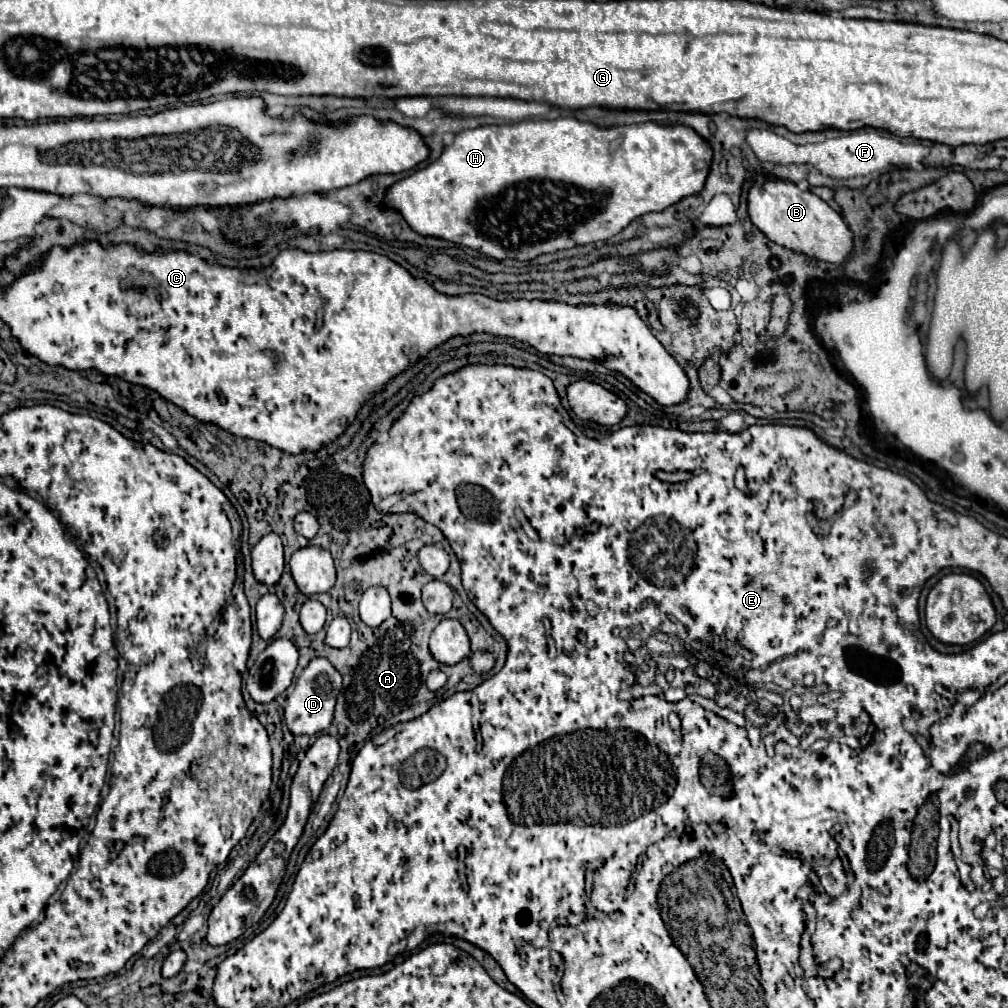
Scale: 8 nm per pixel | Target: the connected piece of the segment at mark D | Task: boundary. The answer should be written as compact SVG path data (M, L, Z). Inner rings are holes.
M324 657L312 659L308 663L308 667L296 679L294 689L286 699L288 703L284 709L284 719L286 719L288 729L294 735L316 735L316 733L328 729L332 723L332 717L334 717L334 705L336 705L336 697L338 697L340 689L342 689L342 677L336 671L336 667Z

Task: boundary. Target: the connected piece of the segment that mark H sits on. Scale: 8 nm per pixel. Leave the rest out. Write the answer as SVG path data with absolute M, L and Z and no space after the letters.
M558 117L558 119L526 119L520 123L508 123L508 125L486 125L478 129L466 129L456 135L454 143L444 149L444 153L432 161L430 165L414 171L406 179L394 183L388 187L384 205L392 207L402 213L402 217L408 221L408 225L420 233L420 235L434 235L440 239L448 239L456 245L466 245L476 251L482 251L484 255L492 259L520 259L520 261L530 261L542 253L554 253L560 249L570 249L574 245L586 245L592 241L604 241L622 231L632 219L650 213L650 211L662 211L668 205L678 203L686 195L694 195L702 189L708 169L710 169L710 159L712 159L712 149L704 145L704 139L694 131L684 125L674 125L674 127L662 127L652 121L648 123L638 123L638 125L624 125L624 127L610 127L610 129L600 129L592 123L578 121L574 117Z

